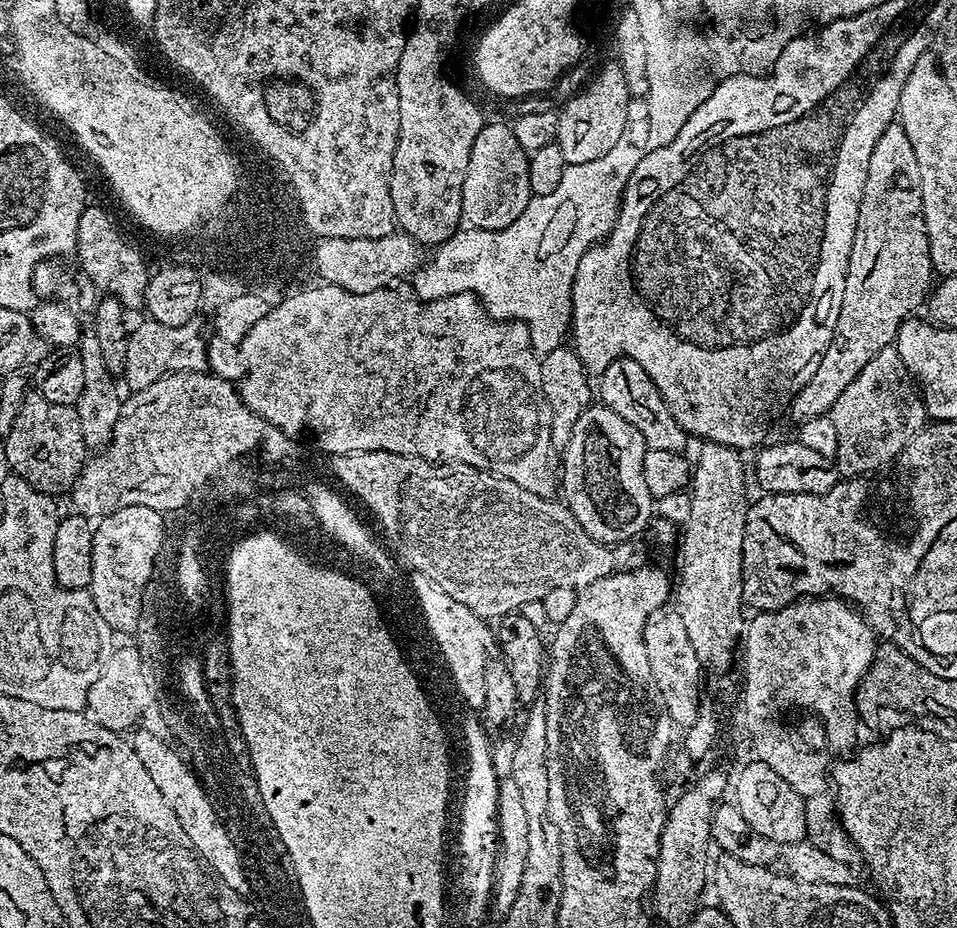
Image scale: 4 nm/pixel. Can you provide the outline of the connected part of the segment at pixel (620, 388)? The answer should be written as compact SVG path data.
M621 356L618 360L611 360L599 373L600 388L598 384L598 400L614 414L626 418L630 426L634 426L642 434L645 445L654 450L670 450L683 453L684 447L690 443L687 432L674 422L674 416L670 414L664 399L654 386L652 379L638 362L634 362L628 356Z

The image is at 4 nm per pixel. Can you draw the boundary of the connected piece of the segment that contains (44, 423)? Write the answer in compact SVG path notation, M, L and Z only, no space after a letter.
M28 394L22 402L18 416L7 435L3 437L2 451L6 454L11 475L21 476L30 486L39 492L47 492L49 496L59 497L59 492L71 493L86 463L86 449L82 438L82 425L78 423L78 414L73 406L58 406L58 402L46 402L46 398Z

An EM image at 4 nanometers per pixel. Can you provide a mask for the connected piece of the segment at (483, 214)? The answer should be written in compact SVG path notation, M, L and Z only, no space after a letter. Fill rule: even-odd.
M485 123L484 129L474 138L474 150L470 150L470 166L466 166L466 182L462 182L462 210L463 219L471 227L482 230L502 230L526 210L532 199L530 190L530 170L528 169L529 153L522 146L518 146L518 138L514 138L511 127L505 124Z

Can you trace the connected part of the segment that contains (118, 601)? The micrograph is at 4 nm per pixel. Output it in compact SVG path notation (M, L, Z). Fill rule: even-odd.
M123 507L101 517L95 525L93 565L89 592L94 604L115 633L135 633L136 616L144 616L140 604L140 588L148 572L156 572L160 548L164 542L163 513L146 508Z

